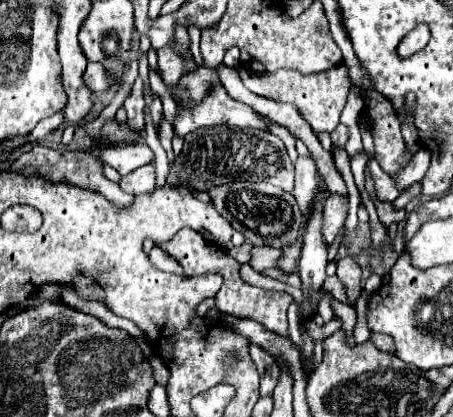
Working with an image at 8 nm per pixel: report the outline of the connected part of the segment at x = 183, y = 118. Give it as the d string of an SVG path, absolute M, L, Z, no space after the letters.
M215 86L199 106L179 106L179 114L175 118L175 128L179 136L189 134L191 130L205 126L237 126L237 128L255 128L269 130L269 122L249 104L233 100L223 86Z

